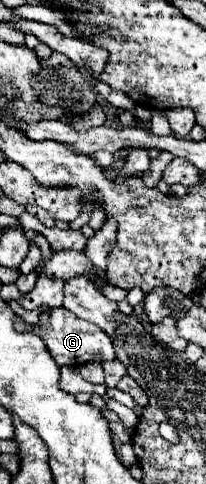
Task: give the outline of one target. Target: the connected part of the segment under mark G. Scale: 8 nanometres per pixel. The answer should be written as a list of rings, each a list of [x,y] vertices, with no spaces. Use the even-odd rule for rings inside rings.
[[[64,307],[50,309],[50,315],[52,315],[52,321],[44,323],[40,333],[42,333],[42,339],[44,339],[50,355],[54,357],[54,361],[60,367],[62,365],[84,365],[88,361],[102,363],[102,361],[110,361],[110,359],[116,357],[110,337],[98,325],[74,317],[74,313],[70,313]]]

